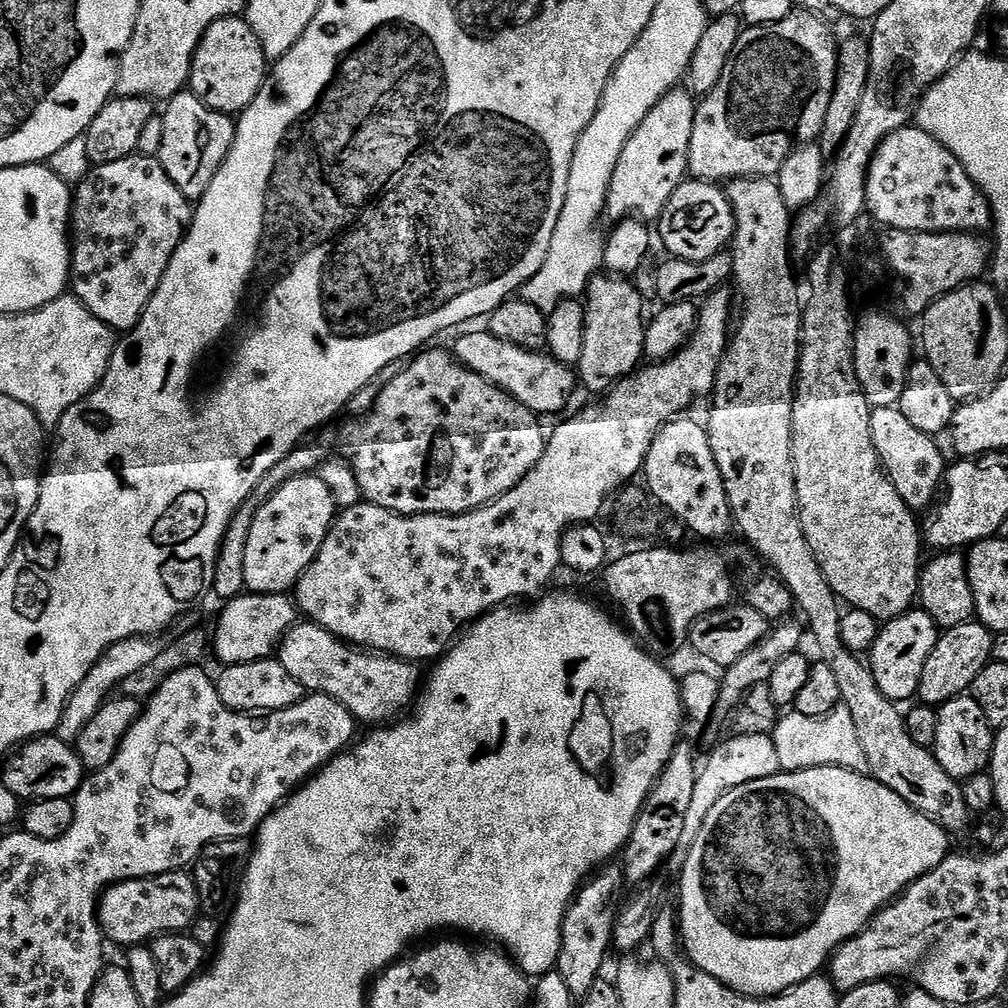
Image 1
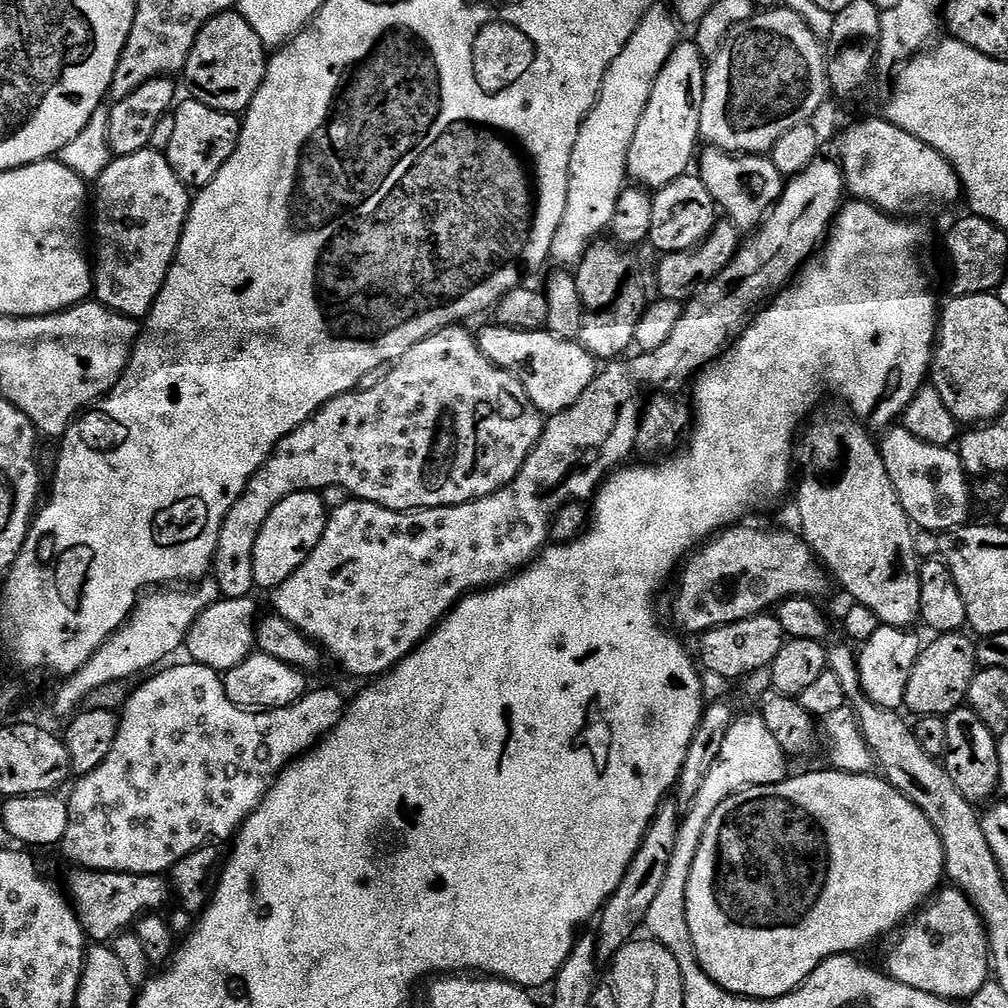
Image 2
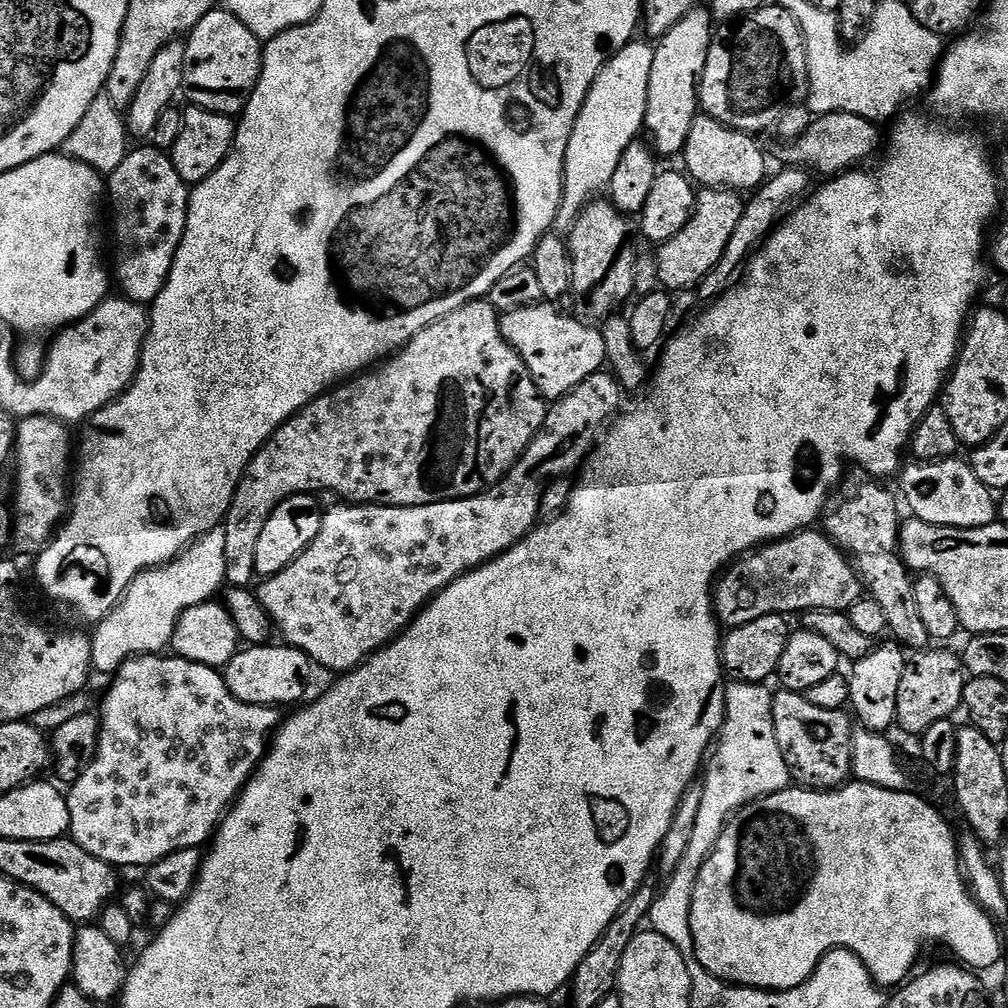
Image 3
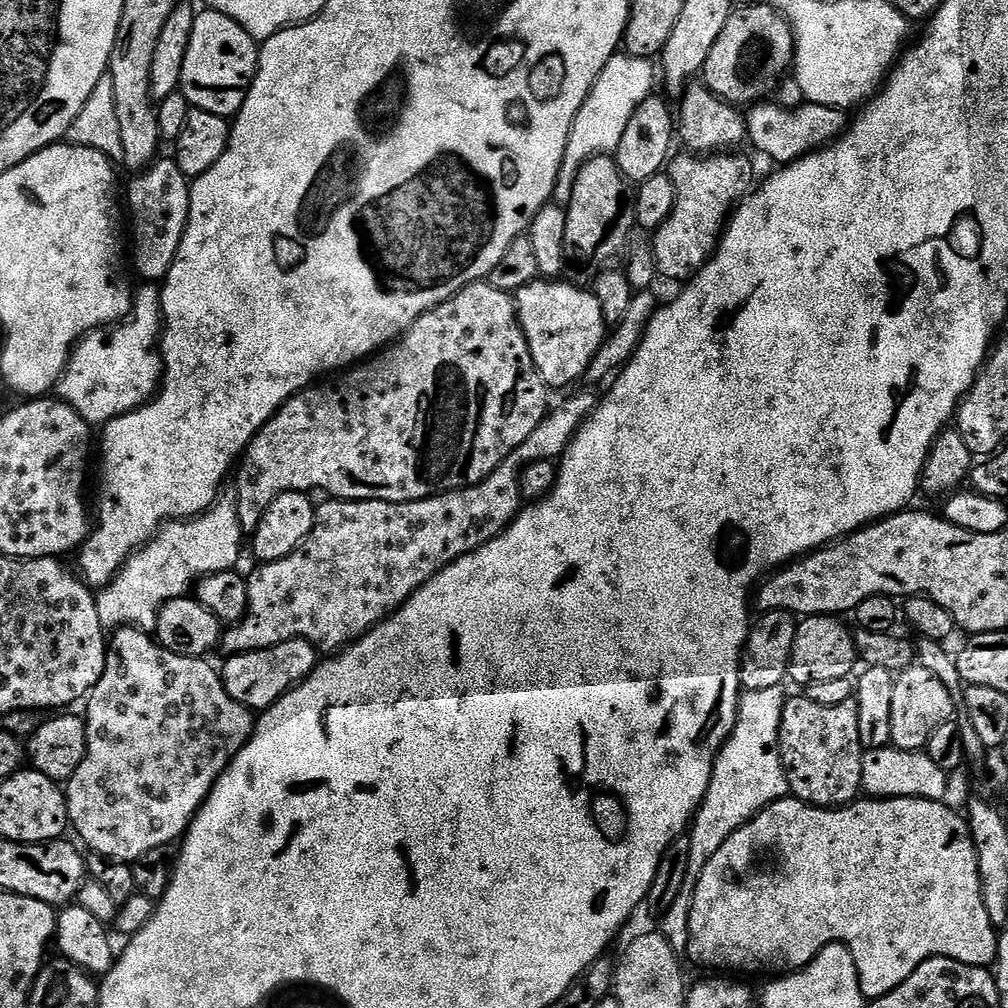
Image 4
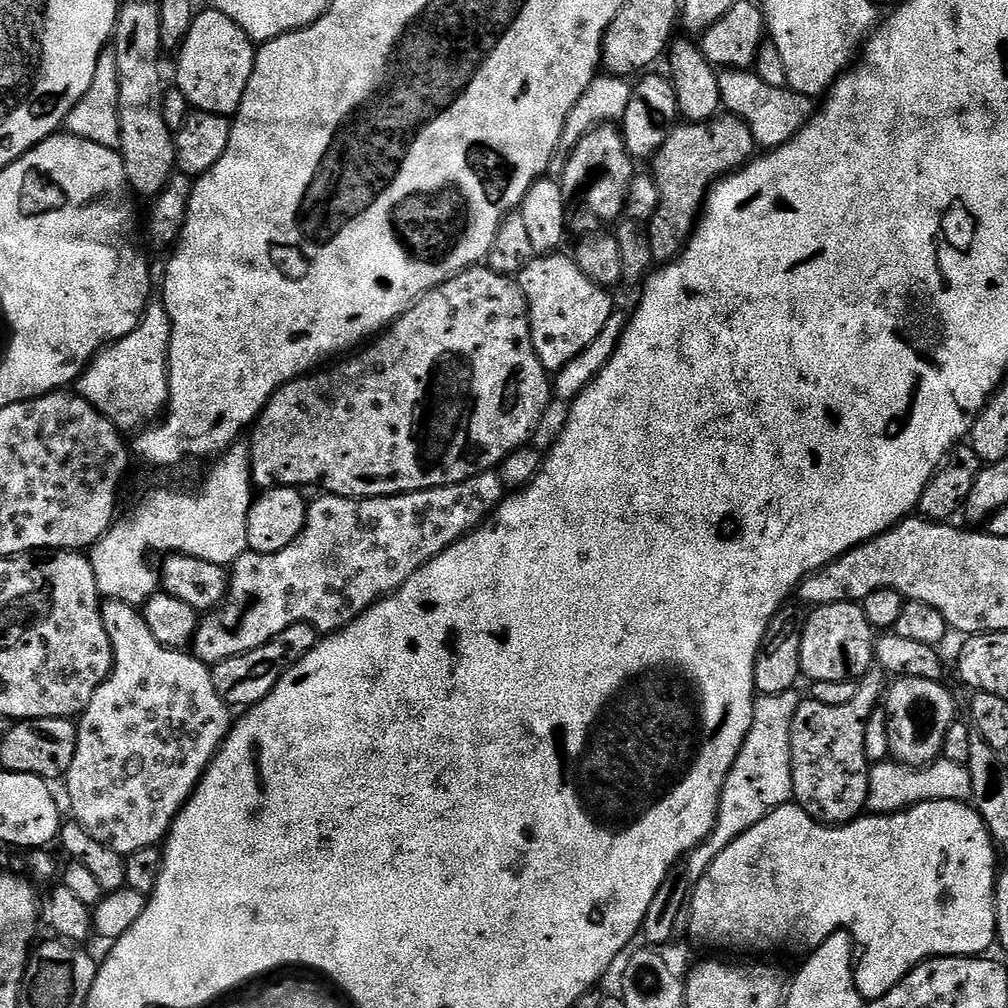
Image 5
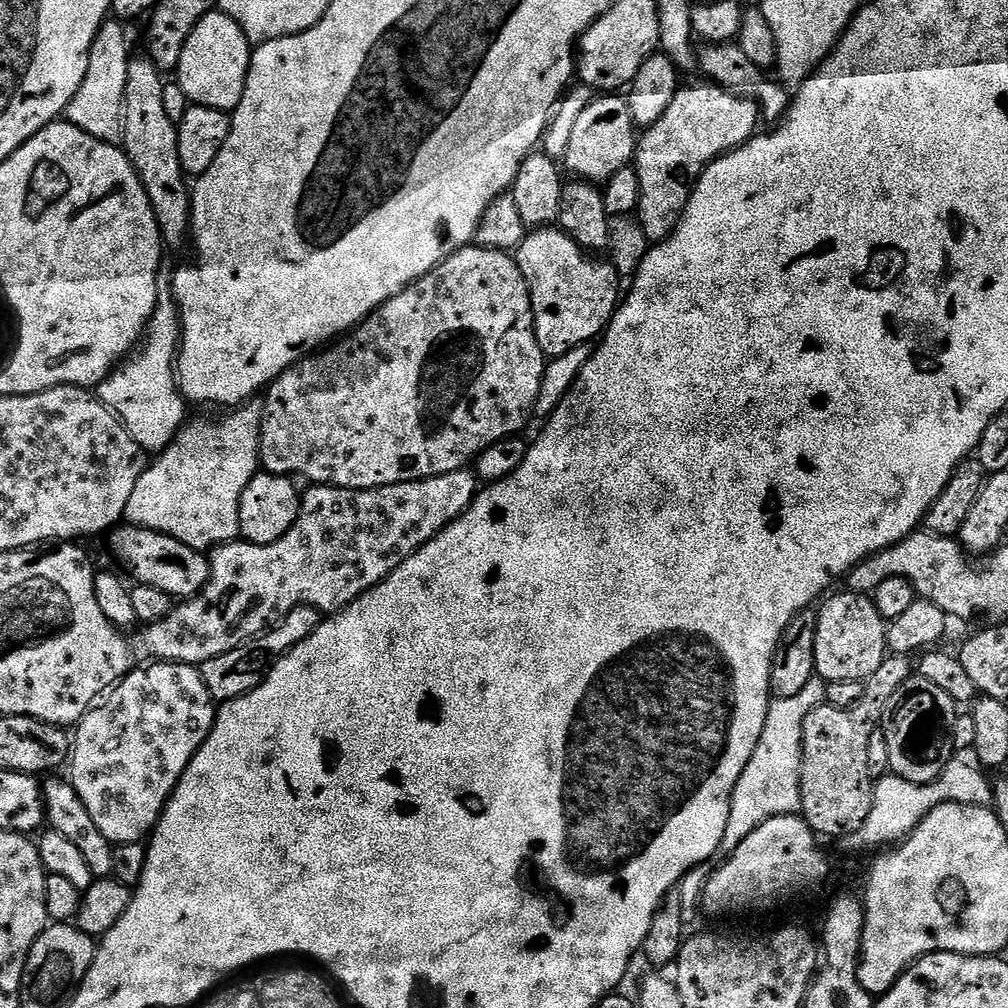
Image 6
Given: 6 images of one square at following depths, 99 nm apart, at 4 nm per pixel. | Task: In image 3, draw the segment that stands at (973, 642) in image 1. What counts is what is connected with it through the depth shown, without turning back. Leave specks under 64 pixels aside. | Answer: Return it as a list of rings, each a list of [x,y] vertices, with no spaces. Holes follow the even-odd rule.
[[[932,646],[925,651],[917,651],[905,663],[902,683],[898,686],[898,710],[896,724],[904,732],[909,732],[913,738],[923,736],[934,722],[955,717],[955,712],[961,711],[964,703],[964,686],[966,673],[959,655],[947,652],[947,647]]]

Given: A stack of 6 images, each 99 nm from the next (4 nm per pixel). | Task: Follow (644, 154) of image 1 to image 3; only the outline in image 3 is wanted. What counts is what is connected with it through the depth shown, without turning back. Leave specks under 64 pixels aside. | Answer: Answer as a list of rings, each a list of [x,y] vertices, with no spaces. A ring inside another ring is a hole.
[[[701,6],[690,10],[682,22],[673,26],[665,36],[659,37],[653,51],[644,128],[646,136],[648,132],[647,139],[661,157],[679,157],[683,153],[690,126],[701,111],[700,79],[706,70],[713,31],[714,17],[707,7]]]

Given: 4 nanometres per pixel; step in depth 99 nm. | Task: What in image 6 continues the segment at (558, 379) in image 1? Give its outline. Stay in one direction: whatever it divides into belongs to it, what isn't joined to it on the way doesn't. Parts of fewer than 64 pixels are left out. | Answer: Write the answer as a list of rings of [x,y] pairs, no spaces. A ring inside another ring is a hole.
[[[545,226],[529,231],[514,255],[516,264],[528,283],[528,292],[532,296],[534,330],[538,346],[542,346],[545,357],[561,356],[566,354],[566,350],[574,350],[578,346],[595,341],[608,327],[622,300],[622,288],[620,292],[622,277],[611,262],[589,254],[578,246],[578,242],[574,242],[556,226]]]

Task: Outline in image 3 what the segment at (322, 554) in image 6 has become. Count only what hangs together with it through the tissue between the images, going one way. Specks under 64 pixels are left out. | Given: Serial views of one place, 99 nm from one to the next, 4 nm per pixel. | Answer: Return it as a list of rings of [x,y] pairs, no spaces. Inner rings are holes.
[[[601,370],[595,372],[590,378],[586,378],[586,382],[582,382],[580,387],[575,388],[568,396],[555,401],[549,407],[543,426],[538,430],[536,437],[528,444],[527,450],[516,459],[516,465],[498,483],[490,488],[485,488],[477,496],[467,496],[461,500],[443,500],[442,502],[423,504],[422,506],[406,506],[405,508],[395,508],[389,504],[341,502],[336,508],[325,511],[320,517],[318,538],[314,538],[314,542],[310,542],[308,549],[302,554],[298,554],[298,558],[294,558],[294,562],[290,562],[290,566],[286,566],[278,574],[267,577],[261,583],[264,585],[260,589],[258,588],[260,604],[266,610],[268,617],[272,619],[278,636],[284,639],[281,641],[287,647],[302,650],[317,669],[325,668],[328,672],[336,672],[335,674],[351,672],[363,660],[367,660],[373,652],[377,652],[384,645],[392,643],[412,623],[416,613],[432,597],[437,596],[446,585],[452,584],[466,572],[473,572],[475,568],[479,568],[480,565],[485,564],[488,560],[493,560],[496,556],[502,555],[506,549],[514,547],[523,536],[527,536],[536,527],[540,514],[540,499],[544,493],[545,486],[552,480],[571,477],[573,475],[571,472],[574,471],[573,473],[575,473],[587,461],[601,439],[606,425],[621,411],[620,396],[622,397],[621,386],[611,371]]]

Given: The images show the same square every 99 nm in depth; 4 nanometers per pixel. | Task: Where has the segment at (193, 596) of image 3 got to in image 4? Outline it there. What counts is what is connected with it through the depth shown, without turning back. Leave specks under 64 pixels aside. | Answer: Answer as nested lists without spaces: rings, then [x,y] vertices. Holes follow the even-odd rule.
[[[217,499],[216,503],[201,516],[193,516],[190,520],[167,521],[143,548],[137,548],[128,557],[120,573],[95,593],[100,625],[106,630],[140,628],[146,633],[155,633],[158,614],[162,606],[166,606],[166,602],[189,595],[202,577],[215,572],[230,572],[239,565],[236,563],[240,560],[240,547],[243,544],[245,547],[246,534],[240,525],[235,499],[224,499]]]

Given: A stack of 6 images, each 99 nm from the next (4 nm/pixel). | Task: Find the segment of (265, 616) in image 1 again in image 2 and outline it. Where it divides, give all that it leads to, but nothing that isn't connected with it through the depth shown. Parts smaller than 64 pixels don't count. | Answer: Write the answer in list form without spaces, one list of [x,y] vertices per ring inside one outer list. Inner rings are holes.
[[[219,599],[211,604],[194,622],[188,631],[186,652],[189,652],[191,663],[213,668],[218,673],[229,672],[234,666],[253,655],[256,648],[256,616],[255,599],[226,600]]]

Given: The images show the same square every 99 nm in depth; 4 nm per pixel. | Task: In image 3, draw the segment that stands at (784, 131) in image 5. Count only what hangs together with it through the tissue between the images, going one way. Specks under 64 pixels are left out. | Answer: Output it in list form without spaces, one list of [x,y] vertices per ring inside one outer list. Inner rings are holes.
[[[826,112],[813,119],[804,135],[785,143],[780,156],[785,160],[785,165],[803,169],[817,168],[818,171],[825,172],[825,177],[831,178],[863,165],[860,163],[876,148],[876,128],[877,125],[873,121],[858,118],[858,114]]]

